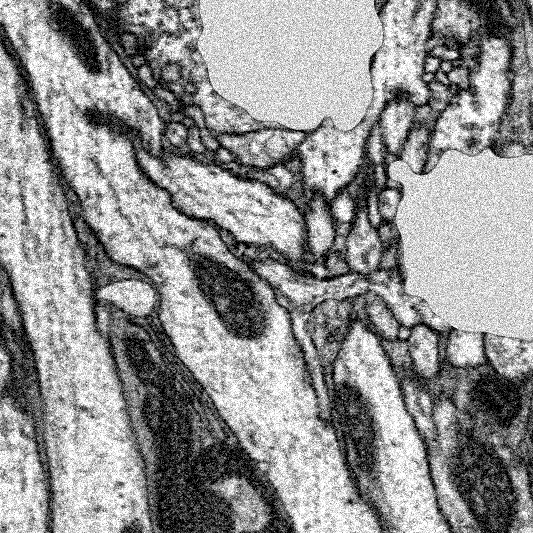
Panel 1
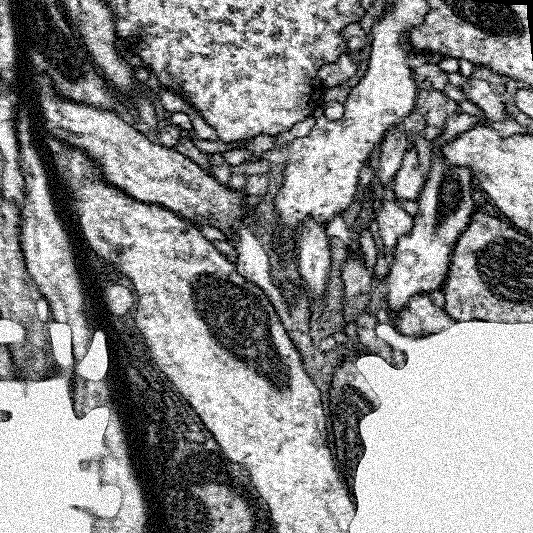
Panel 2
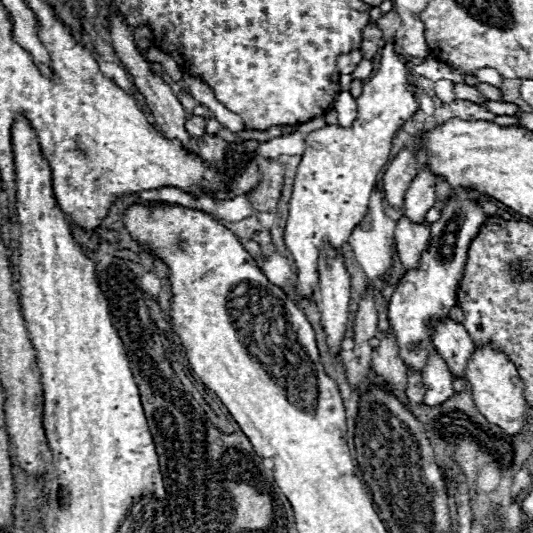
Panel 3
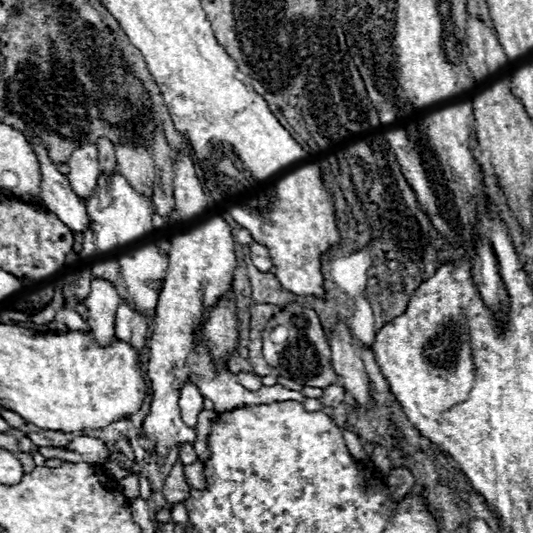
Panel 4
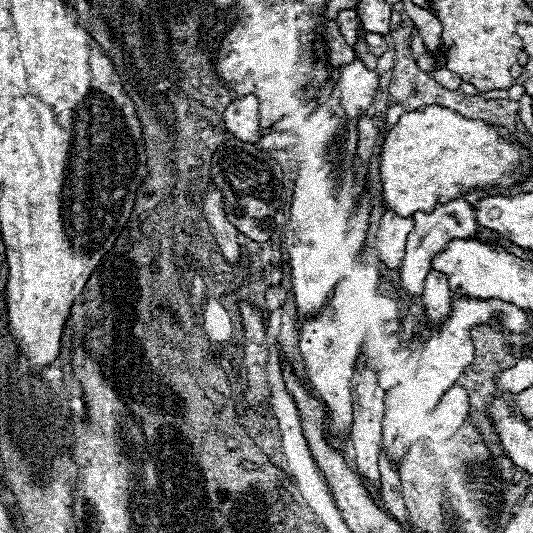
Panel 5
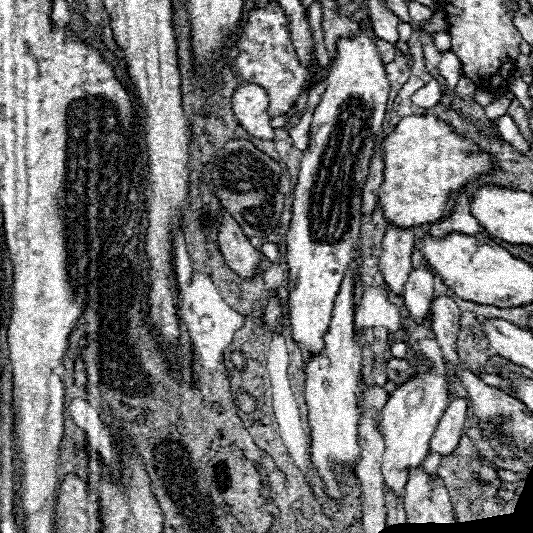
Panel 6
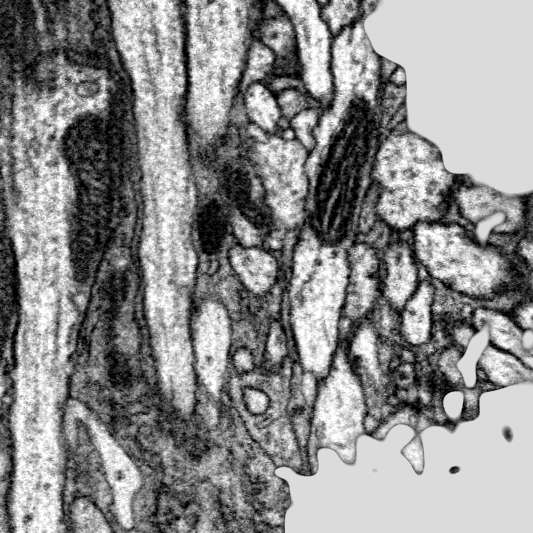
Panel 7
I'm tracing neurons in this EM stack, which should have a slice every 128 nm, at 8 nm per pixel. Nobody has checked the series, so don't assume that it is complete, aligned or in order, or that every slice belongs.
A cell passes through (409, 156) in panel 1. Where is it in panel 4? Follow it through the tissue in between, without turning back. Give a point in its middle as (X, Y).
(102, 300)

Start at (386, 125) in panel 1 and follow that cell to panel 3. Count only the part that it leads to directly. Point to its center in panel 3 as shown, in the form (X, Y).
(403, 169)

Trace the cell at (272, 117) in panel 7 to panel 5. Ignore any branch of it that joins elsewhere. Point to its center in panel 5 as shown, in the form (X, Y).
(240, 118)

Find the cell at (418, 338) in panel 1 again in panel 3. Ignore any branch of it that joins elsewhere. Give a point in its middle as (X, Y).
(440, 382)

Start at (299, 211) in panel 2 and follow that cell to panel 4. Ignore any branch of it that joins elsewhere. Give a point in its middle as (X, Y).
(201, 255)

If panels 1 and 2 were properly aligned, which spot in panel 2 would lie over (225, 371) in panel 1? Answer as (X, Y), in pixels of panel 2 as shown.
(206, 376)

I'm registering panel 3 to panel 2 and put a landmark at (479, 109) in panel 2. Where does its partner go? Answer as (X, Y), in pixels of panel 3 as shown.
(484, 108)

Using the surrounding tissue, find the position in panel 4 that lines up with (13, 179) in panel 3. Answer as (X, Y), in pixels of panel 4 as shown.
(525, 325)

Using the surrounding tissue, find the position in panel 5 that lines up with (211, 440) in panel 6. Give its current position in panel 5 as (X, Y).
(213, 445)

